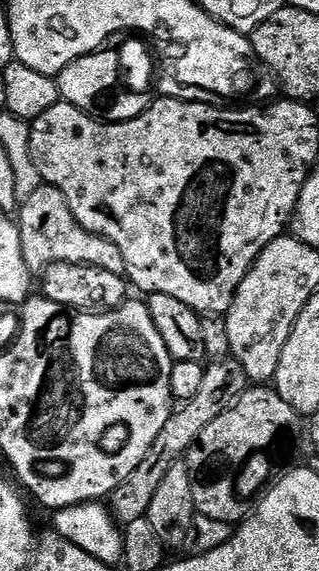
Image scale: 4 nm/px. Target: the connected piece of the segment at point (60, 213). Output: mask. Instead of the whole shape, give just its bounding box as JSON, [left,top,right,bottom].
[17,185,127,276]

